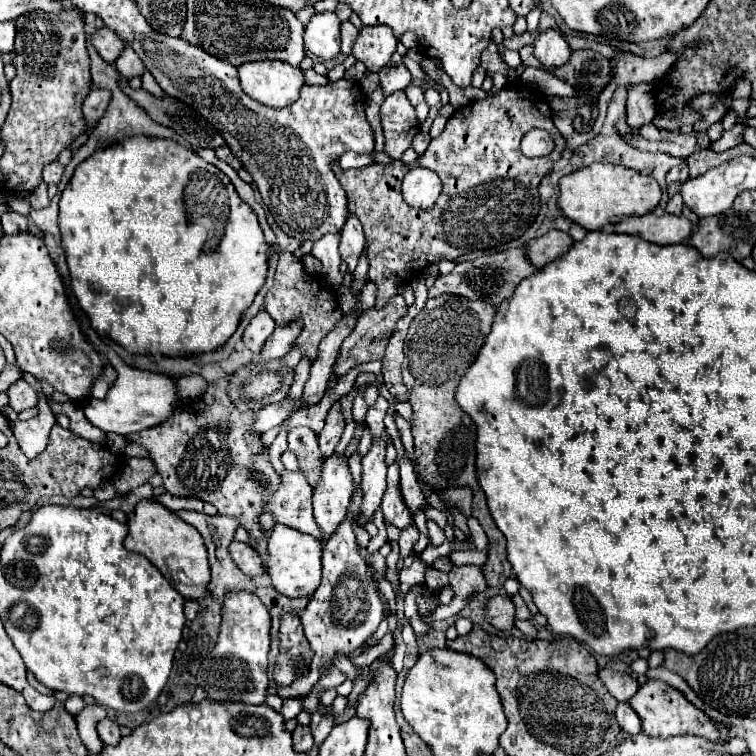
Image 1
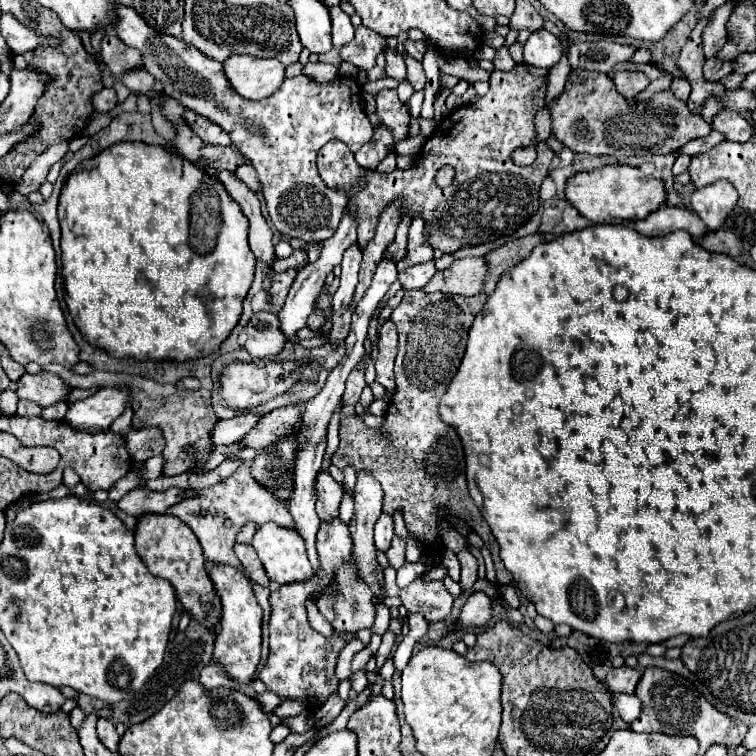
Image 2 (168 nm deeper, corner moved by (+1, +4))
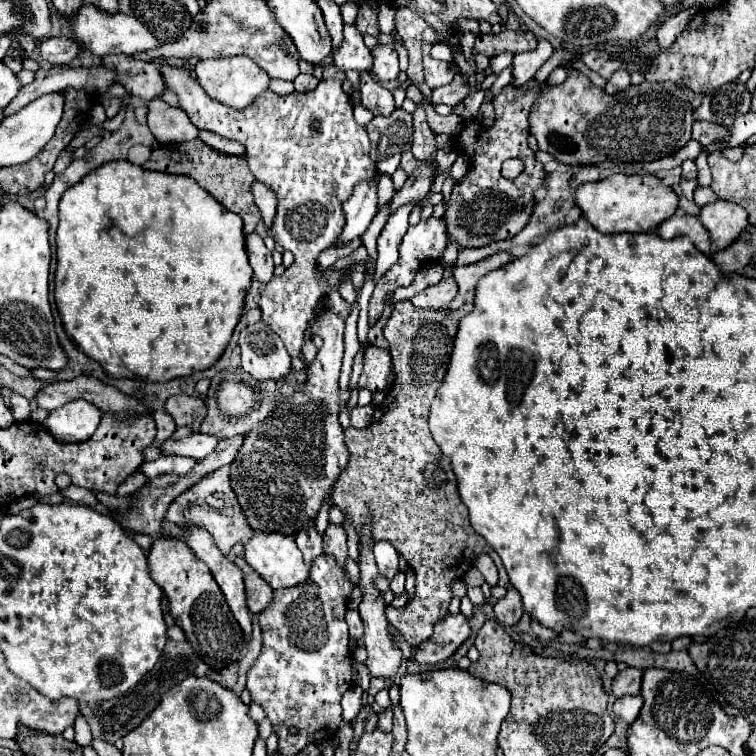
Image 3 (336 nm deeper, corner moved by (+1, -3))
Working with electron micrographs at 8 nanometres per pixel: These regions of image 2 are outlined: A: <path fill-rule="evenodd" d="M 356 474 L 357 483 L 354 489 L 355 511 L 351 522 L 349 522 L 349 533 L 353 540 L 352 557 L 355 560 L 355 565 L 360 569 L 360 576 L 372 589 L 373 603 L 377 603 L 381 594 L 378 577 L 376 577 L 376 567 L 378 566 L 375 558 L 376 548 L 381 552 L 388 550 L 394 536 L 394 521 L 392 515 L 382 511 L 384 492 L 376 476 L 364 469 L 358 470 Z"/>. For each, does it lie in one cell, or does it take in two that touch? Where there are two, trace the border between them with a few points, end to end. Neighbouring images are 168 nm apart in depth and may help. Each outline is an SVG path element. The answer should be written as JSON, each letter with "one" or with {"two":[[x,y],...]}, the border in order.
{"A":{"two":[[382,511],[373,526],[373,543],[376,547]]}}

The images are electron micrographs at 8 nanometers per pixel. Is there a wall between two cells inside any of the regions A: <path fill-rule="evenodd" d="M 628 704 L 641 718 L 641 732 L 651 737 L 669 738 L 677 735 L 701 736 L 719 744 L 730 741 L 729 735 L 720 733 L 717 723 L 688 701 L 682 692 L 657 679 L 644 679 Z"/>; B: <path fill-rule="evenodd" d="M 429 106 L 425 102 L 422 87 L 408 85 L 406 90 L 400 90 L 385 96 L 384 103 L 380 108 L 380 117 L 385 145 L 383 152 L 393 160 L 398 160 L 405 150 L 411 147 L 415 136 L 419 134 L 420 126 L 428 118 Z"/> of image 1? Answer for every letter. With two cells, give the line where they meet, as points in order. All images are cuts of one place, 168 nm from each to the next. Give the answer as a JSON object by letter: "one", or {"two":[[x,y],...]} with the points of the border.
{"A":"one","B":{"two":[[405,91],[405,96],[413,107],[419,123]]}}

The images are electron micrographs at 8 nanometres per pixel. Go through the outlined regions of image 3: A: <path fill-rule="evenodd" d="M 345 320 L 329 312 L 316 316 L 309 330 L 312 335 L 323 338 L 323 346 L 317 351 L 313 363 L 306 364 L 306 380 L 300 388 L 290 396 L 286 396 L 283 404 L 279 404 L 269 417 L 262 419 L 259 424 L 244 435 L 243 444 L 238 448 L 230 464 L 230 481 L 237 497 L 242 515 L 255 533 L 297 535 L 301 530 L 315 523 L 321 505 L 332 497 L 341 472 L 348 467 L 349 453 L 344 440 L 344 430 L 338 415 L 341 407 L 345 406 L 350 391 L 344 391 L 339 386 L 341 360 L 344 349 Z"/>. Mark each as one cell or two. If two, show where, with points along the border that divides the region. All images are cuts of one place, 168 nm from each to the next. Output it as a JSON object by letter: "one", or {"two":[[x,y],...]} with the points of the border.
{"A":"one"}

